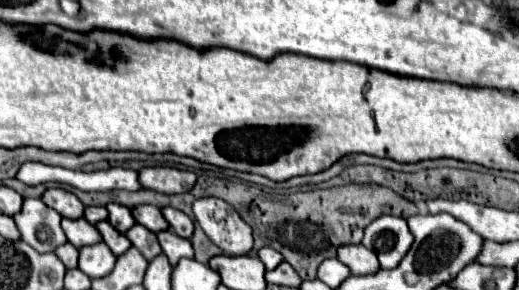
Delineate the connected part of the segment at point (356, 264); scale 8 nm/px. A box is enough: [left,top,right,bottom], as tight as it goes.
[338,244,380,274]

